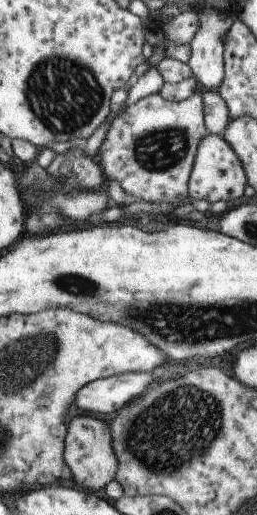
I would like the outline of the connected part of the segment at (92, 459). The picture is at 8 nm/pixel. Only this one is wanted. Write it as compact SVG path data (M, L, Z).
M80 414L68 423L68 432L63 439L63 460L70 470L72 480L86 491L98 491L112 481L119 463L111 446L109 425L103 420Z

